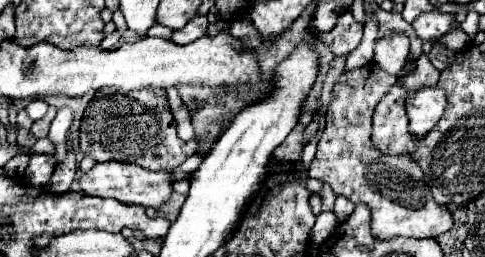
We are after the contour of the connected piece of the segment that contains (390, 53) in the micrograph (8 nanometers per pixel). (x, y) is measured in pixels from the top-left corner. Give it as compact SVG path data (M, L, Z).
M393 32L377 40L375 44L375 64L389 74L397 74L409 56L409 38L403 32Z

